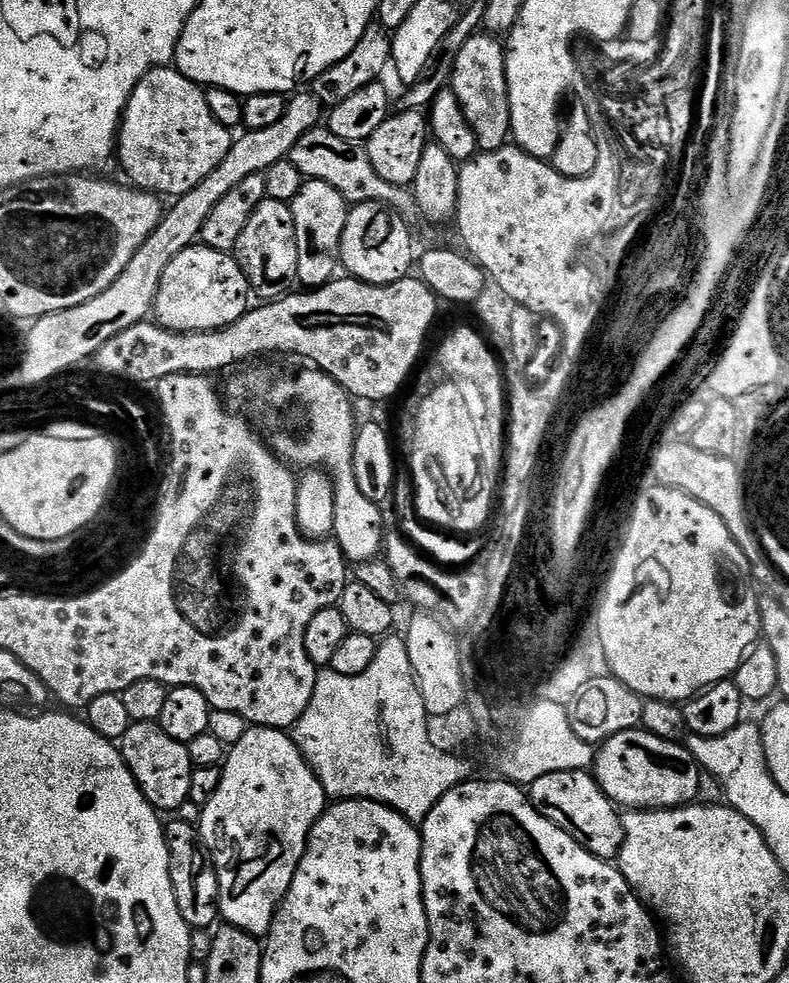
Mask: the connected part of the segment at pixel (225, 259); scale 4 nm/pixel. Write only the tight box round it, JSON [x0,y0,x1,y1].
[154,246,249,332]

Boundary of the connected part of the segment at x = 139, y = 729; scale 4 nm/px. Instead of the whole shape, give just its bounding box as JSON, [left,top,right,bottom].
[118,722,194,814]

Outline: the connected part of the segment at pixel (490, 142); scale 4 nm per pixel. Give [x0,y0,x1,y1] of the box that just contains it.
[450,35,512,152]

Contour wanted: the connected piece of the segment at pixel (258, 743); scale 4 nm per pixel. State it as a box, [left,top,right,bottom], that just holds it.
[198,727,326,938]

